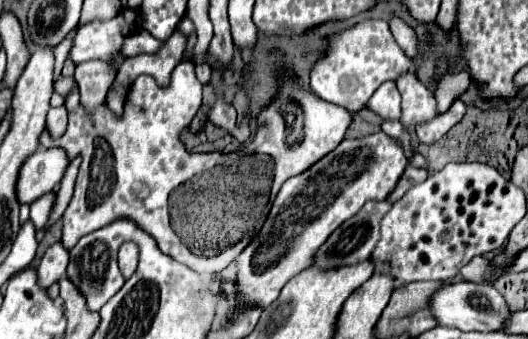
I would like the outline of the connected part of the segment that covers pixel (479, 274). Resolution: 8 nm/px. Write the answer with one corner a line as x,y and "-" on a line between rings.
474,257
468,265
464,265
460,269
460,275
466,281
472,281
472,283
488,283
486,281
486,265
490,265
490,259
486,259
486,257

